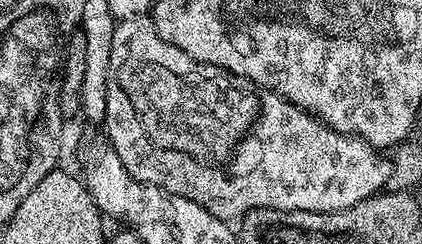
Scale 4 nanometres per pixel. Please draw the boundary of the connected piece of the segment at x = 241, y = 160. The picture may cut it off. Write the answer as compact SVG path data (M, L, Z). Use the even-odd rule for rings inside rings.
M138 17L136 19L122 19L115 29L115 41L111 41L111 69L107 77L107 113L103 120L103 126L109 136L107 142L110 147L119 153L119 161L123 161L123 169L135 177L135 181L149 183L153 187L159 187L162 191L168 191L170 195L182 195L185 199L195 201L195 205L203 205L207 213L226 221L240 220L242 215L251 209L279 209L280 211L346 211L361 203L364 199L370 199L378 194L381 187L395 171L394 164L384 159L378 148L370 143L364 143L356 135L341 135L335 129L331 129L323 120L309 114L302 107L276 95L274 91L263 89L255 85L251 80L233 75L230 71L219 69L215 65L207 65L187 57L183 49L175 49L175 45L167 45L163 37L155 29L152 18Z

